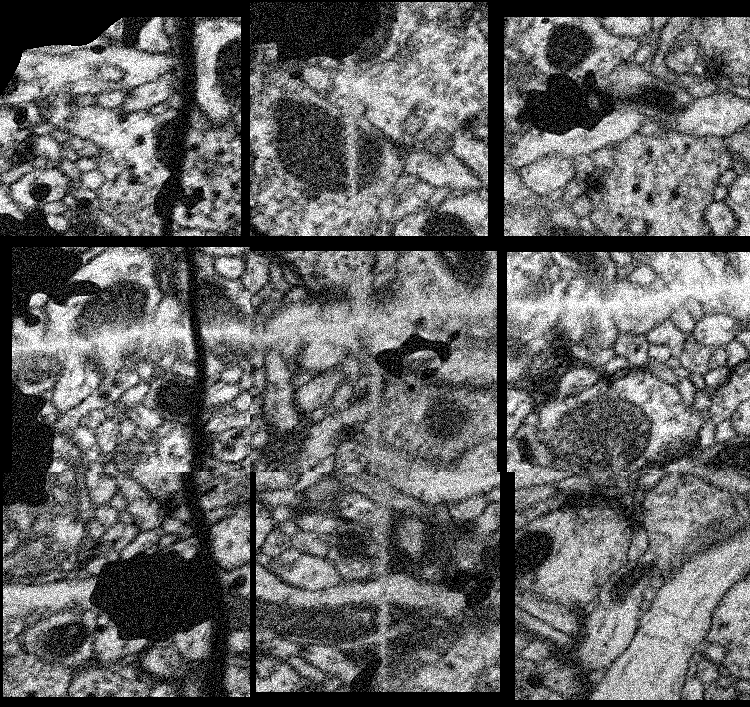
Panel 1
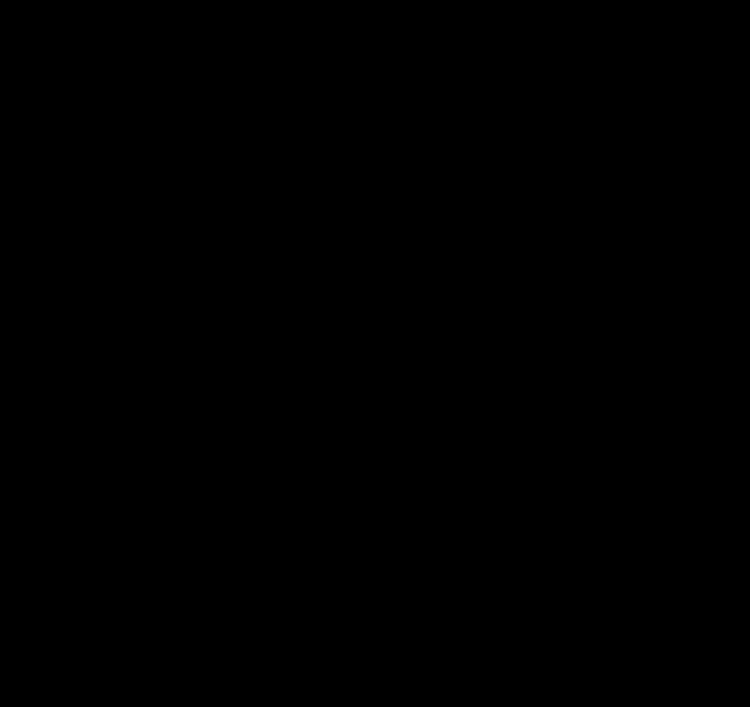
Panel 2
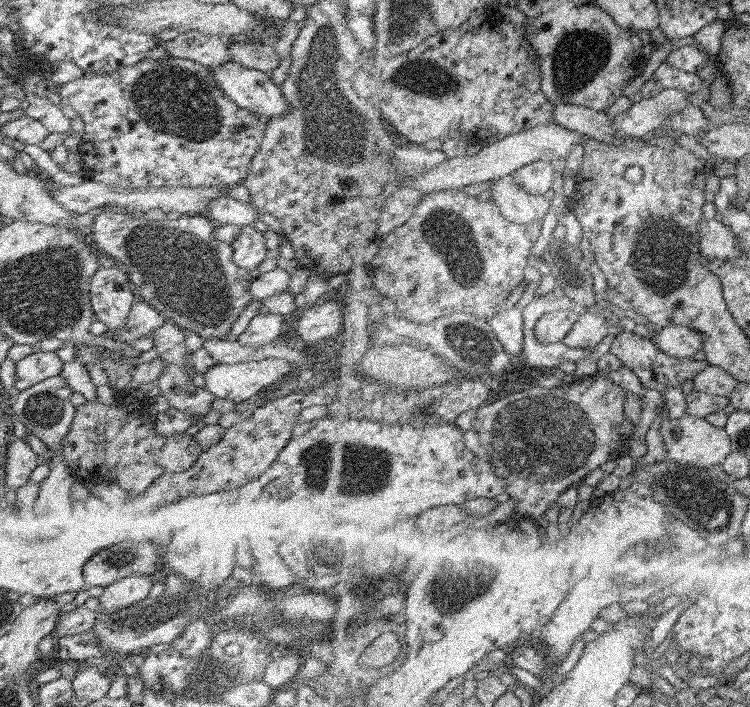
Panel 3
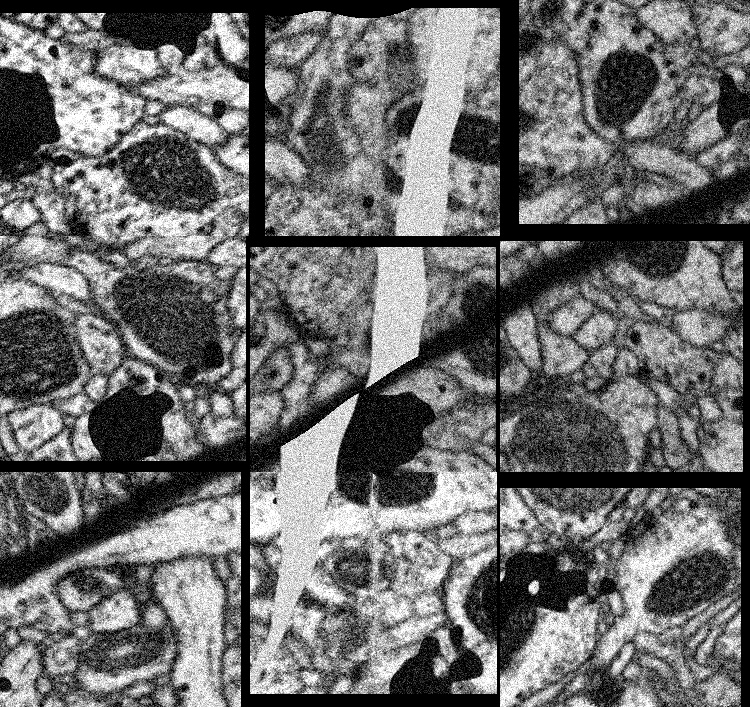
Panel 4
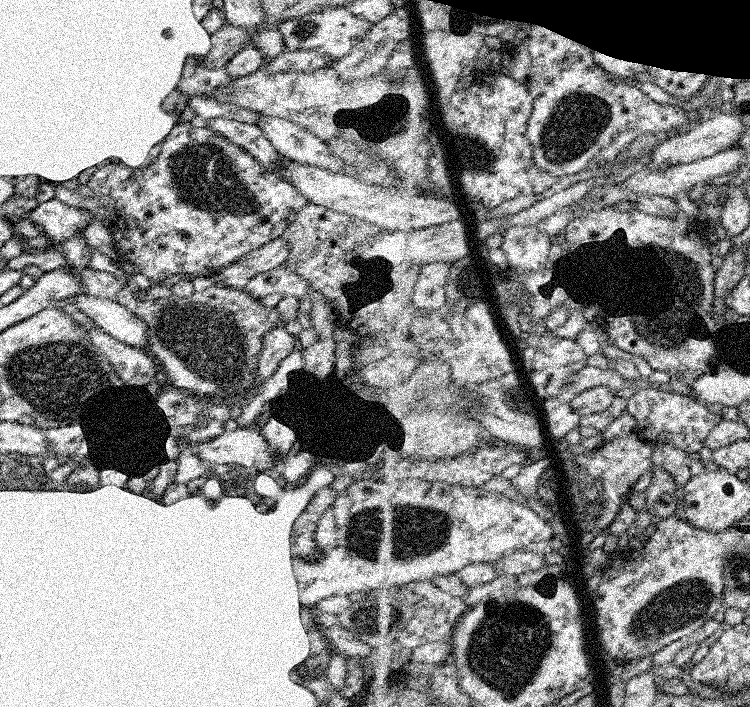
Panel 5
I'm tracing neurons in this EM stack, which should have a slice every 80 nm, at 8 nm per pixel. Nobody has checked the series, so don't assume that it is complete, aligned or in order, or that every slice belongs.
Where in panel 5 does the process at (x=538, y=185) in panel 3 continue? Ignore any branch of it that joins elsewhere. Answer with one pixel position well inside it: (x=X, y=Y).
(x=527, y=247)

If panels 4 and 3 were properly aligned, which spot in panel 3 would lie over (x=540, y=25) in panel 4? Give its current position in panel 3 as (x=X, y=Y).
(x=503, y=1)

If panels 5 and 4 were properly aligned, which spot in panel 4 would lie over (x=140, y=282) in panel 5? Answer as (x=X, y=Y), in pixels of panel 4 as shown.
(x=103, y=255)

